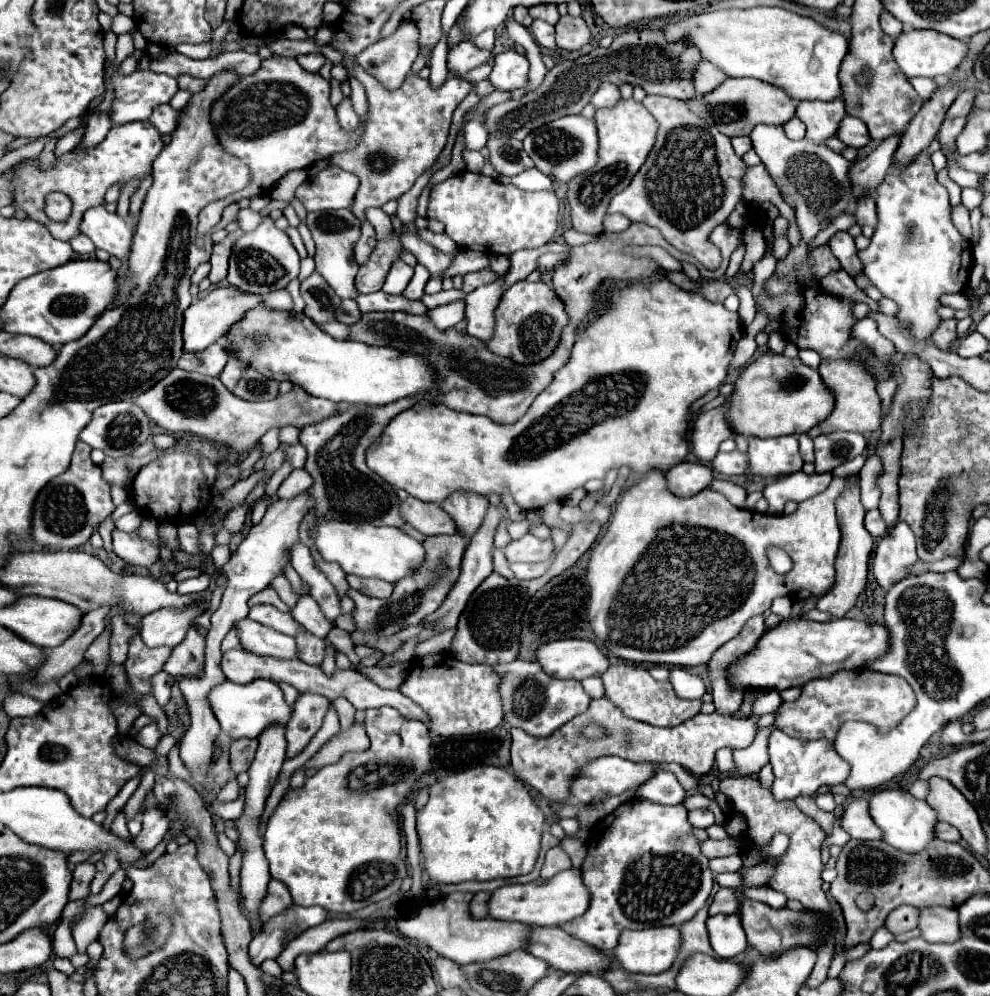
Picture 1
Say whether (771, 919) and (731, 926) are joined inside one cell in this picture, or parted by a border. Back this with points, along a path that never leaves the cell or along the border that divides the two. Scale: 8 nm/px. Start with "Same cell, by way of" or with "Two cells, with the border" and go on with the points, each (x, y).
Two cells, with the border (737, 913), (740, 915), (747, 936), (749, 948)

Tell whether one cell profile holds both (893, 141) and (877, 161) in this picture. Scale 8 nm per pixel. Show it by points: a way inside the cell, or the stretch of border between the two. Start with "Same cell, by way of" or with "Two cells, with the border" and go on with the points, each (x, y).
Same cell, by way of (885, 151)

